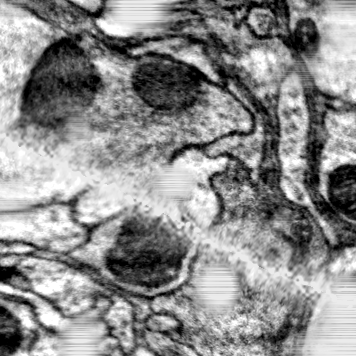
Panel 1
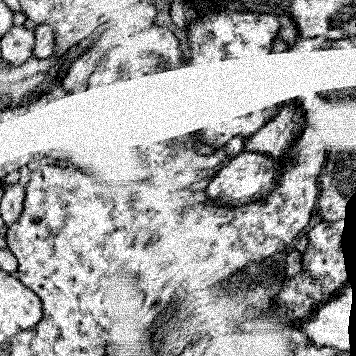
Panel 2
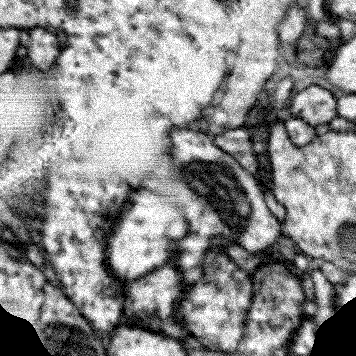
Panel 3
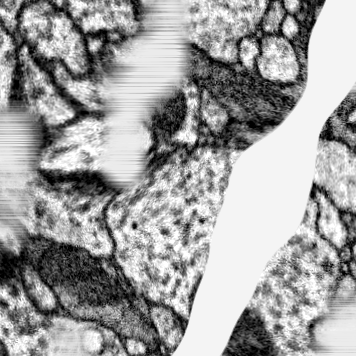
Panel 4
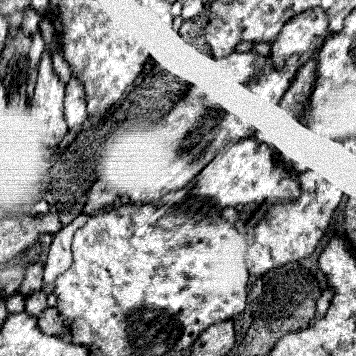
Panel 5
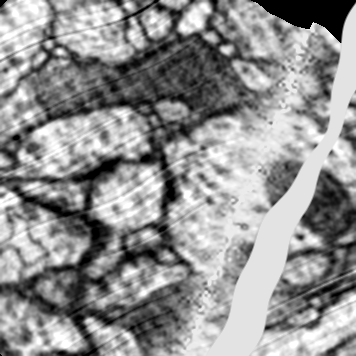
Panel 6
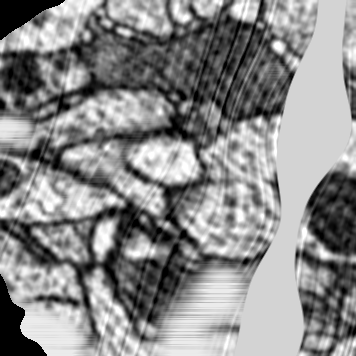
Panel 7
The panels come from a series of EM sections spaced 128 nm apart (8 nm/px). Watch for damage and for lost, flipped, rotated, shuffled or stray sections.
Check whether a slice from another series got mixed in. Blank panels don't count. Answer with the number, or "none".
1

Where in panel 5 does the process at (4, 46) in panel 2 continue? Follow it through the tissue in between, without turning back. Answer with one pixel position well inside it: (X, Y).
(46, 112)

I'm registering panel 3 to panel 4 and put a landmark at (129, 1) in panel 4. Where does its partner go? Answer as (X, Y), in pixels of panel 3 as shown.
(291, 271)

